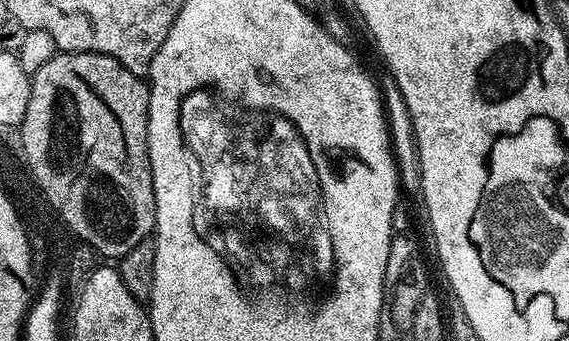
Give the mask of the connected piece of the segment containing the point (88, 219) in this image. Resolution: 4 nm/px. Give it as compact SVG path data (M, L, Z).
M59 52L55 54L44 68L40 68L30 79L30 99L28 112L24 112L24 120L20 127L20 145L27 153L28 164L34 165L42 186L53 199L54 205L65 215L67 222L74 226L75 234L87 243L91 251L99 250L106 258L121 260L136 244L147 241L151 237L156 216L156 196L152 188L152 168L150 167L150 153L148 152L148 116L150 115L150 87L139 75L128 72L124 64L117 62L112 56L103 54L75 54L73 52Z

